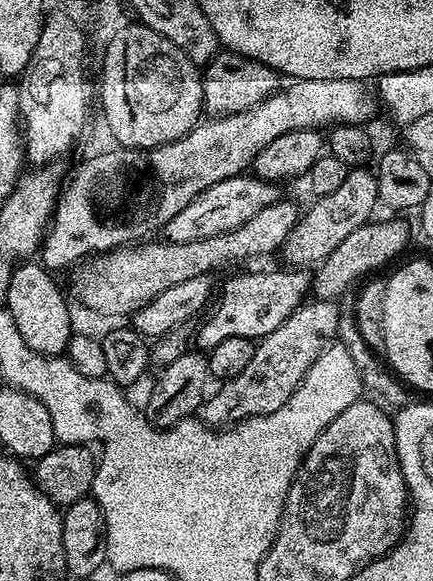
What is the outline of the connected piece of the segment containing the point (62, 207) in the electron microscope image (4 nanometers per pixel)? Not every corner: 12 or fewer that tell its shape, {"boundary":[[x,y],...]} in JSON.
{"boundary":[[298,79],[148,151],[86,160],[39,262],[164,229],[274,137],[364,125],[367,82]]}

